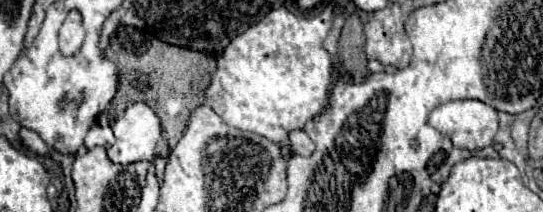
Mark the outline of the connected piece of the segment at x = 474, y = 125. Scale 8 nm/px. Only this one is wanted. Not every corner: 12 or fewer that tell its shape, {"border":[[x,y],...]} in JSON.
{"border":[[481,100],[439,104],[427,120],[453,146],[493,144],[497,110]]}

